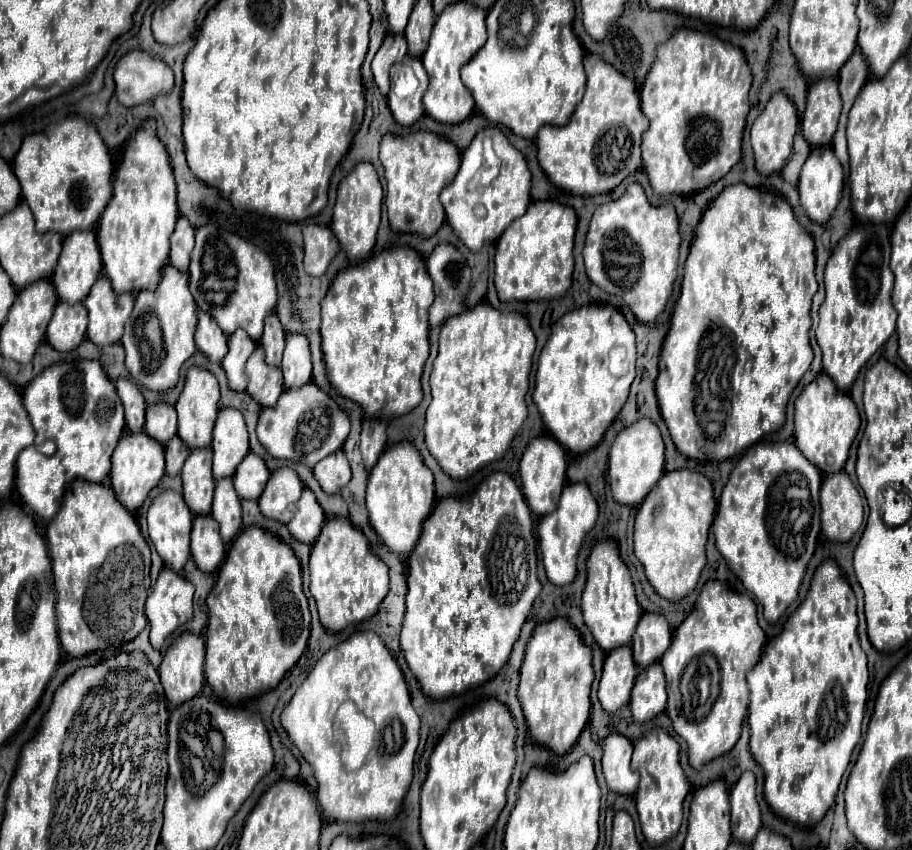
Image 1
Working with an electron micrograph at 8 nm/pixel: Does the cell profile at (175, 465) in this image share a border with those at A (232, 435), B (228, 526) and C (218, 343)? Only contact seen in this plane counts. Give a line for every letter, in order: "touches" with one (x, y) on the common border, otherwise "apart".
A: apart
B: apart
C: apart

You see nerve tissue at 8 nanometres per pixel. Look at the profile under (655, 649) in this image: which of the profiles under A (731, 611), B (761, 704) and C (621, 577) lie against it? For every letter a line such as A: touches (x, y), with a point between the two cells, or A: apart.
A: touches (669, 646)
B: apart
C: touches (635, 628)

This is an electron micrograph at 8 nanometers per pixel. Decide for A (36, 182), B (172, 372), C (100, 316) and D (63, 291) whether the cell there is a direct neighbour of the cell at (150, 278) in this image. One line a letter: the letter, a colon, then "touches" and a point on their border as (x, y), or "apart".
A: touches (110, 197)
B: touches (157, 284)
C: touches (113, 288)
D: touches (99, 251)

